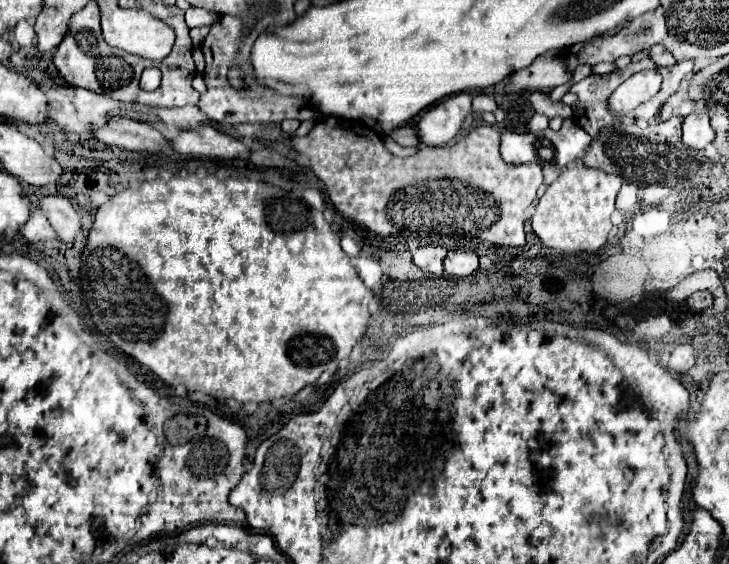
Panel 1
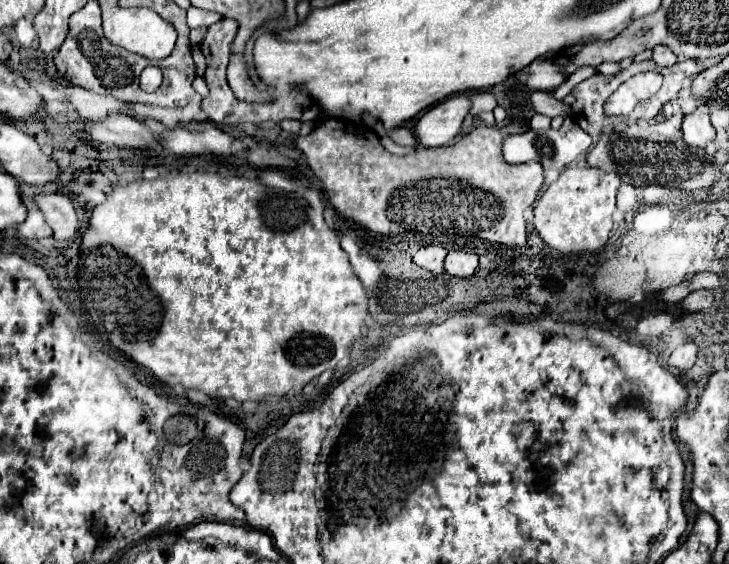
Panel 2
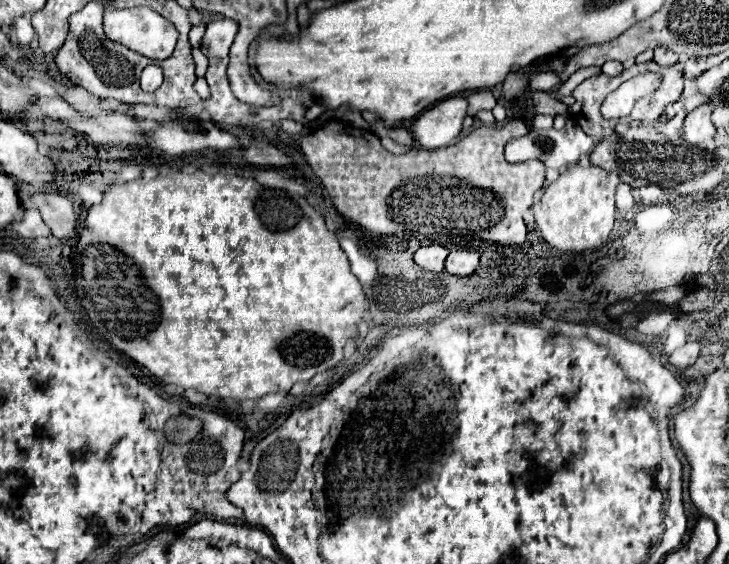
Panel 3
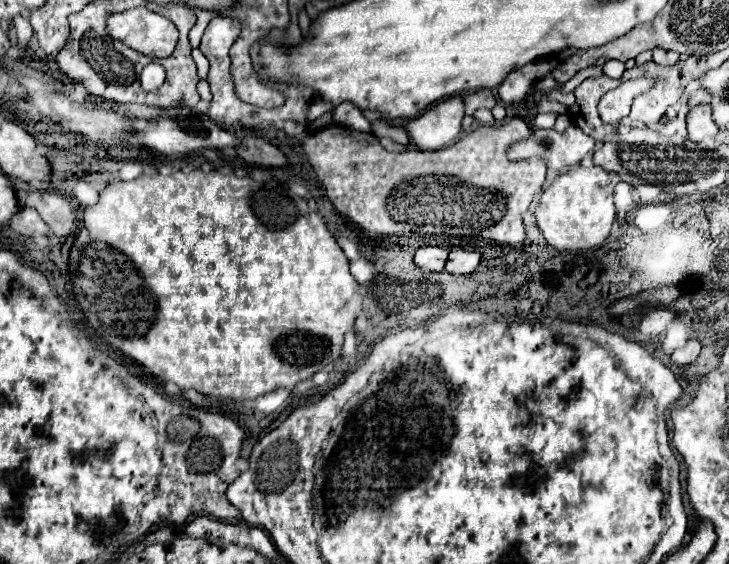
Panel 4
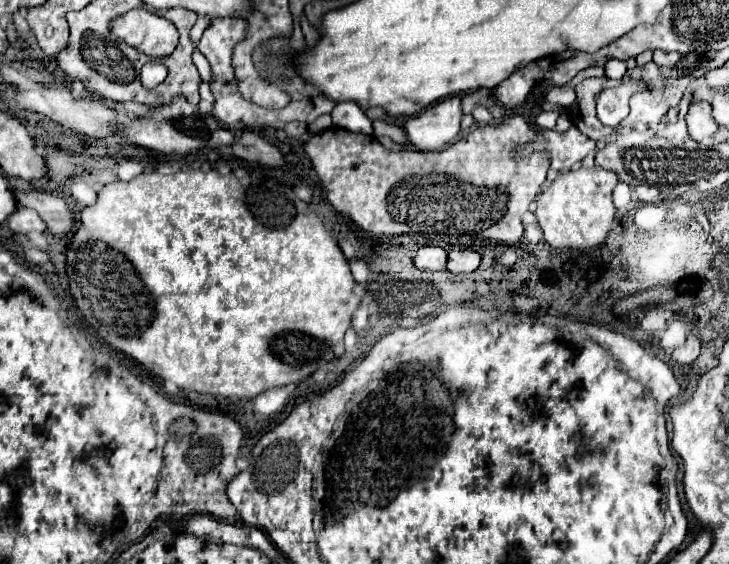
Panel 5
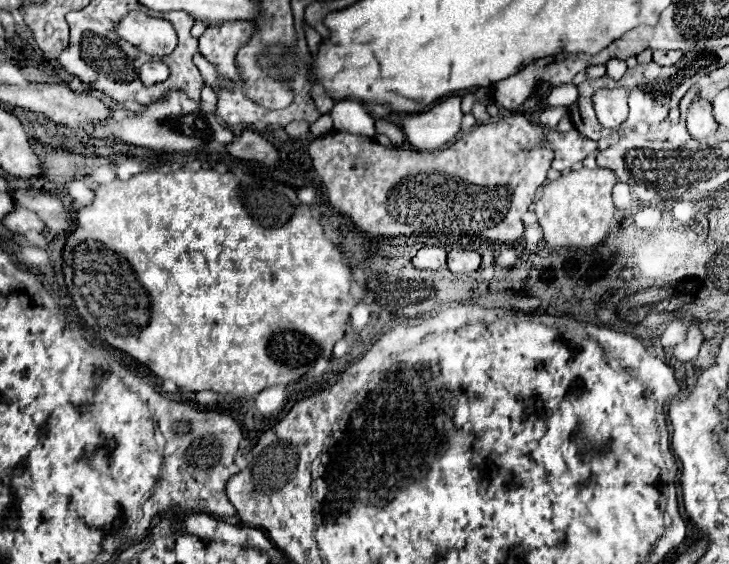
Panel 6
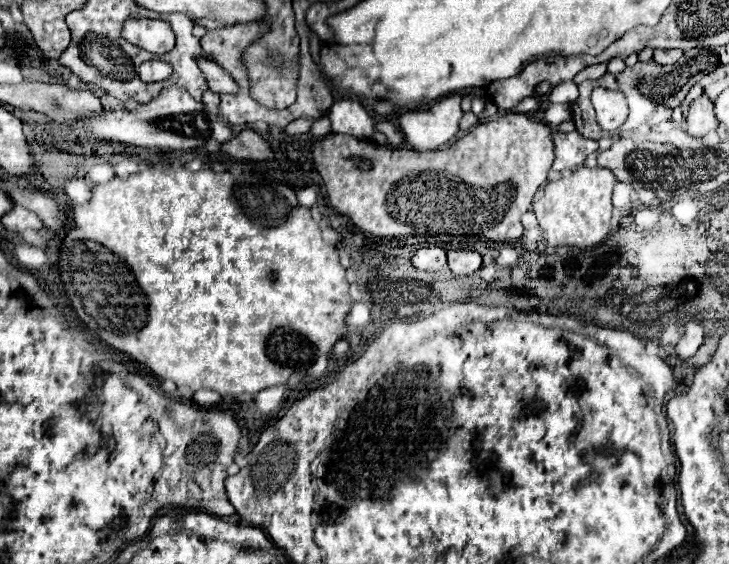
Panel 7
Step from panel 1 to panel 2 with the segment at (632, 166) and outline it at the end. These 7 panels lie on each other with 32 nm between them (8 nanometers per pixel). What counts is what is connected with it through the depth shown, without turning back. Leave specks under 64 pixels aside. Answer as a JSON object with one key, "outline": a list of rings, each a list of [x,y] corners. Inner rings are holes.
{"outline":[[[676,114],[670,120],[658,122],[654,126],[626,126],[622,132],[612,130],[608,134],[602,134],[588,152],[588,166],[606,172],[618,172],[622,182],[632,186],[674,186],[696,176],[698,170],[704,170],[706,154],[700,148],[686,146],[680,128],[682,118],[682,114]]]}

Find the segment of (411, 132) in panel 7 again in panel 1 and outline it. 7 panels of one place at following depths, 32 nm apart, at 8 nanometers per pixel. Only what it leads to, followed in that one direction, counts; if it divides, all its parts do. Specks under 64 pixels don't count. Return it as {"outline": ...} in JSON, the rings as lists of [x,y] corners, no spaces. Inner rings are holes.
{"outline":[[[458,94],[426,112],[418,124],[418,136],[424,146],[444,146],[462,128],[464,118],[472,114],[472,96]]]}

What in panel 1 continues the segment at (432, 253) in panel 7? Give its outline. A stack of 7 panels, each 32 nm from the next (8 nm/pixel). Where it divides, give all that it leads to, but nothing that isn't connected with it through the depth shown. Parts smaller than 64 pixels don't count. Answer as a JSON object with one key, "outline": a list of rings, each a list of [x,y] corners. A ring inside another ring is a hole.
{"outline":[[[424,246],[414,252],[414,264],[420,266],[426,272],[442,274],[442,260],[446,256],[446,250],[440,246]]]}

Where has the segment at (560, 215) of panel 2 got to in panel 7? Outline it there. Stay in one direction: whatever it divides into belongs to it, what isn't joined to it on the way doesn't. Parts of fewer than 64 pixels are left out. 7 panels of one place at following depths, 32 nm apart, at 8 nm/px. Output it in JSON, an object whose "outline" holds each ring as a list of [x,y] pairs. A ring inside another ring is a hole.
{"outline":[[[580,168],[570,176],[544,186],[544,196],[534,202],[534,214],[544,230],[550,246],[594,246],[600,244],[610,232],[612,218],[612,186],[616,176],[608,168]]]}

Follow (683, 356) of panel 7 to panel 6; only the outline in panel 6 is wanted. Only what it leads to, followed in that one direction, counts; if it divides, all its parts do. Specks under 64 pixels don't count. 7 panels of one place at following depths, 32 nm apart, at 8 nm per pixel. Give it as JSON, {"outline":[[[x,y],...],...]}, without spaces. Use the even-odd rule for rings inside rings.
{"outline":[[[690,326],[686,340],[674,348],[674,358],[680,360],[680,362],[694,360],[698,356],[698,352],[700,352],[700,344],[702,344],[700,330],[696,326]]]}

